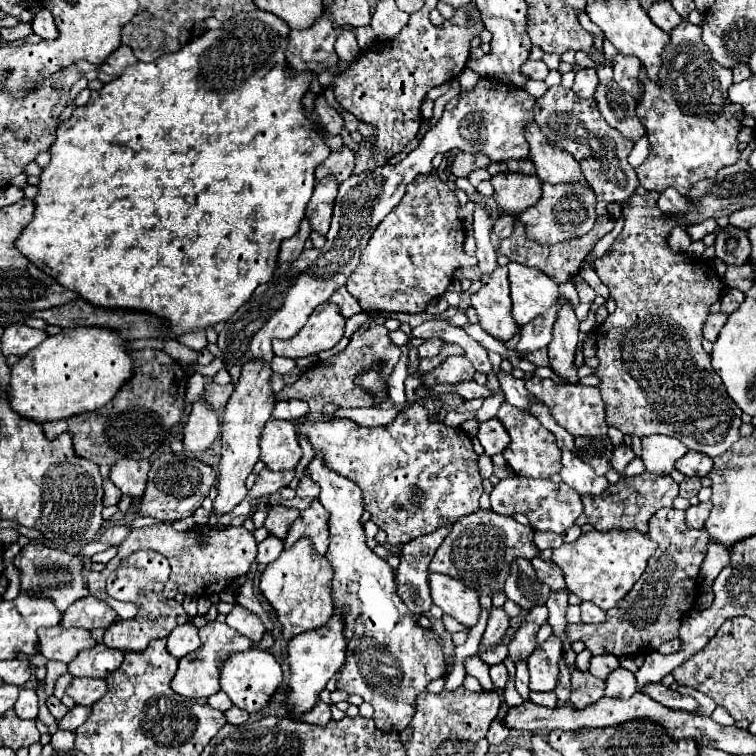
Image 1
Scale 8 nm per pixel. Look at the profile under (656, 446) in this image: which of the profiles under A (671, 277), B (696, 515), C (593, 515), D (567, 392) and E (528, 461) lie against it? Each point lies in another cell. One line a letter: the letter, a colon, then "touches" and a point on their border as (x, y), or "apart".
A: touches (668, 436)
B: apart
C: touches (657, 474)
D: apart
E: apart

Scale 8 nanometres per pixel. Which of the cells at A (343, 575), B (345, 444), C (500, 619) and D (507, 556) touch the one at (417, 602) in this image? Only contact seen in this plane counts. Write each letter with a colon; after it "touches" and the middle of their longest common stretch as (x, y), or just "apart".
A: touches (400, 597)
B: touches (425, 534)
C: apart
D: touches (438, 547)

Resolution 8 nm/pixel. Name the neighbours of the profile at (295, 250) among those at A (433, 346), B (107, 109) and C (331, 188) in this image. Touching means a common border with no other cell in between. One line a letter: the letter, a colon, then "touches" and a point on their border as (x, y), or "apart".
A: apart
B: touches (288, 238)
C: touches (309, 222)

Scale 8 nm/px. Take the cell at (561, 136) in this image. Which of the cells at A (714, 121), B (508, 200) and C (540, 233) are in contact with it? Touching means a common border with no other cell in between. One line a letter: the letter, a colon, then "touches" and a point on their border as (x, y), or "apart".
A: touches (637, 176)
B: apart
C: touches (593, 191)

